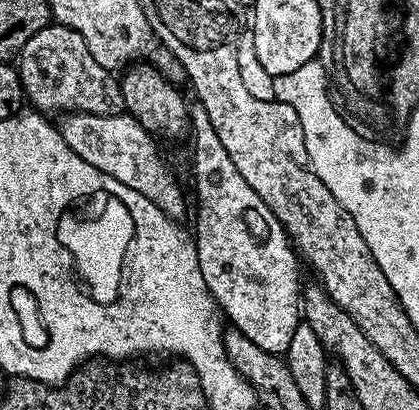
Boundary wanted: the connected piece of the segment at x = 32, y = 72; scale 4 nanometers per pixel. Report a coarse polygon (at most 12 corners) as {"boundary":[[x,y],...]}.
{"boundary":[[51,22],[16,58],[43,114],[123,111],[119,77]]}

